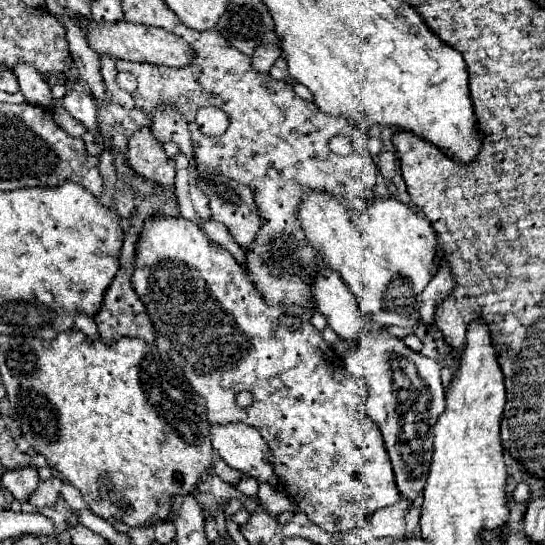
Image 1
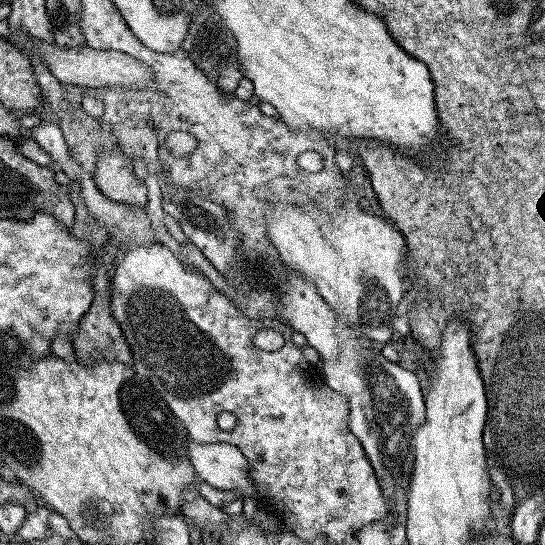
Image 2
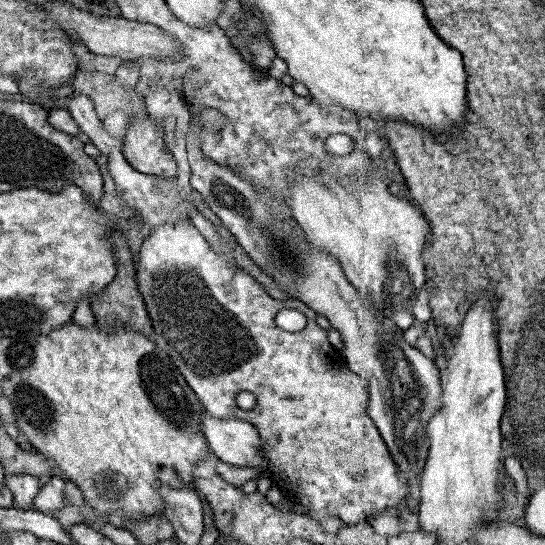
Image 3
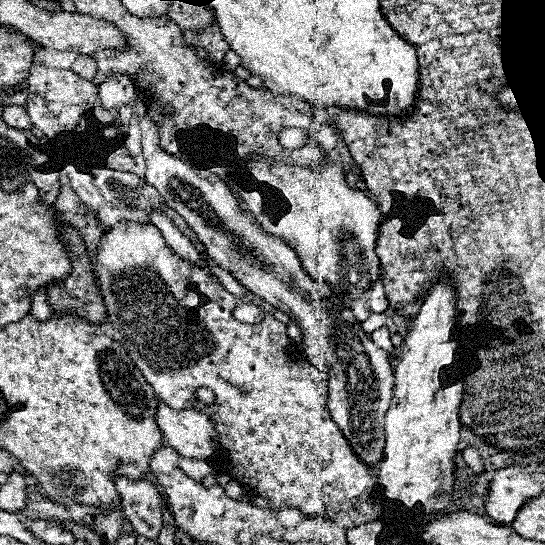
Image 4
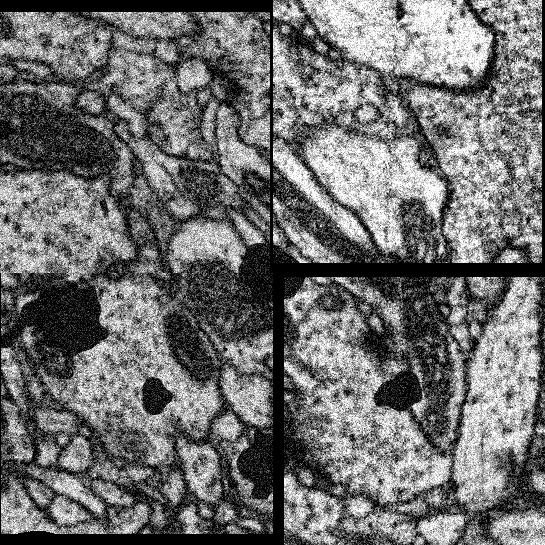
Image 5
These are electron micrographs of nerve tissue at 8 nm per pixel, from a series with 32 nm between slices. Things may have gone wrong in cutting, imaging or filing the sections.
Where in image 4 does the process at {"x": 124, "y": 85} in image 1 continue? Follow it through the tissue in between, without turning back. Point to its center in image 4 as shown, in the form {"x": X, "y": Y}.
{"x": 86, "y": 68}

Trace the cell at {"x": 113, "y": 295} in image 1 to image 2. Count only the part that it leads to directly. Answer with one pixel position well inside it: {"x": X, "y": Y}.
{"x": 100, "y": 338}

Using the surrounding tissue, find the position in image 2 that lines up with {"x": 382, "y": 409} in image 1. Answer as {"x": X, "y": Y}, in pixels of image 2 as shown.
{"x": 364, "y": 424}

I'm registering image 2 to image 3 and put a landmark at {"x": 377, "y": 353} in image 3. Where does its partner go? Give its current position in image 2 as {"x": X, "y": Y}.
{"x": 356, "y": 368}

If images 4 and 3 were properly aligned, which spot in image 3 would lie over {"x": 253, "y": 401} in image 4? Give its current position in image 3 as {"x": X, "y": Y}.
{"x": 295, "y": 407}

